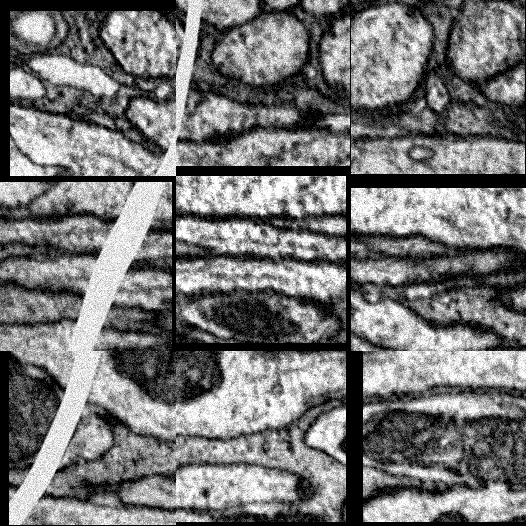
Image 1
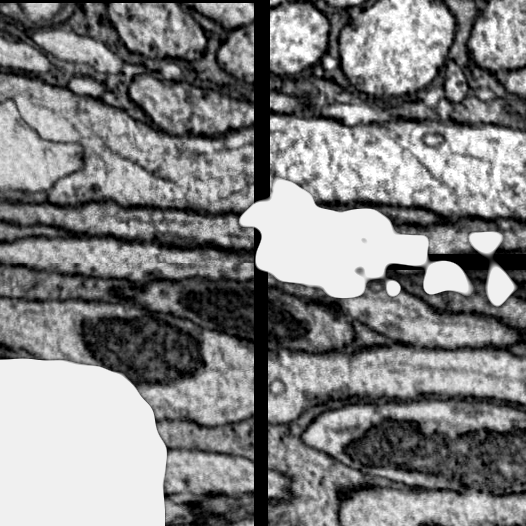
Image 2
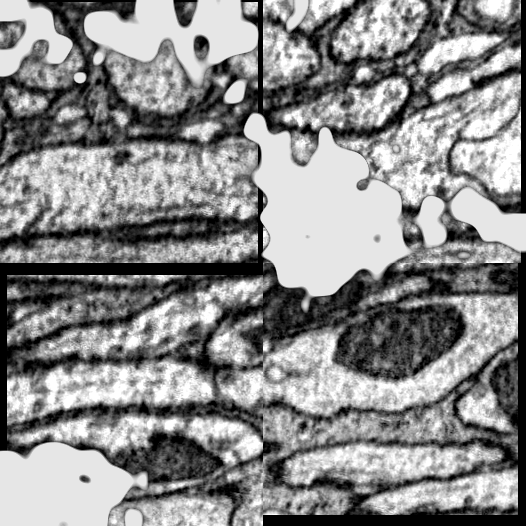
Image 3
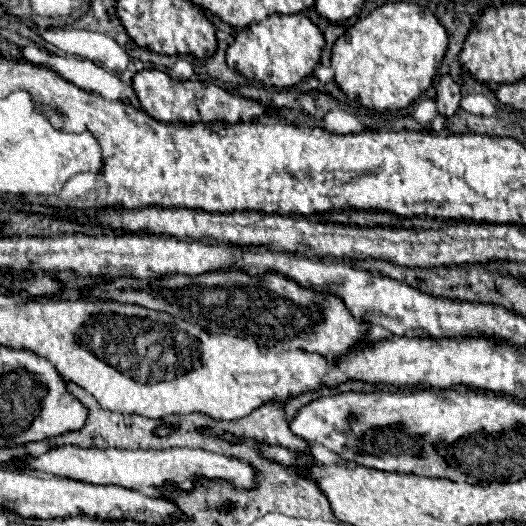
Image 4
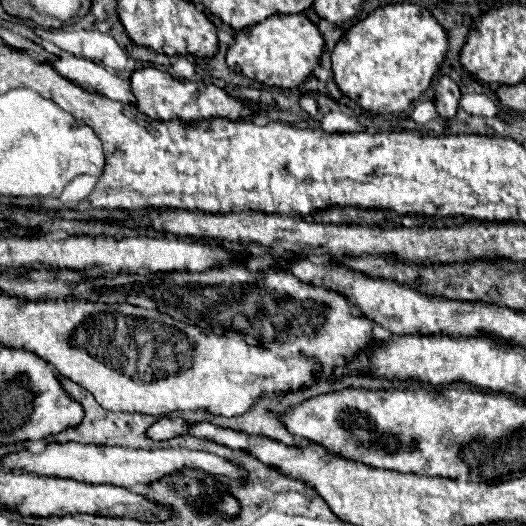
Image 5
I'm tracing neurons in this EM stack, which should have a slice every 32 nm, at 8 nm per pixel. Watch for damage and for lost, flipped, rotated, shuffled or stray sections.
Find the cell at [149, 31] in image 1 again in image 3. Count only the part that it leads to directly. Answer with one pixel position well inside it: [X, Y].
[385, 24]

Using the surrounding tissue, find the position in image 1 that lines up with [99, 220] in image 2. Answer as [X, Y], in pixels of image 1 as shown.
[80, 235]

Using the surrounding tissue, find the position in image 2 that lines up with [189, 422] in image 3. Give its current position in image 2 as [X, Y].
[377, 410]

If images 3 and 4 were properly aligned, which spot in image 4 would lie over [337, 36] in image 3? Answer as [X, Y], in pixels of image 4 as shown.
[208, 31]

